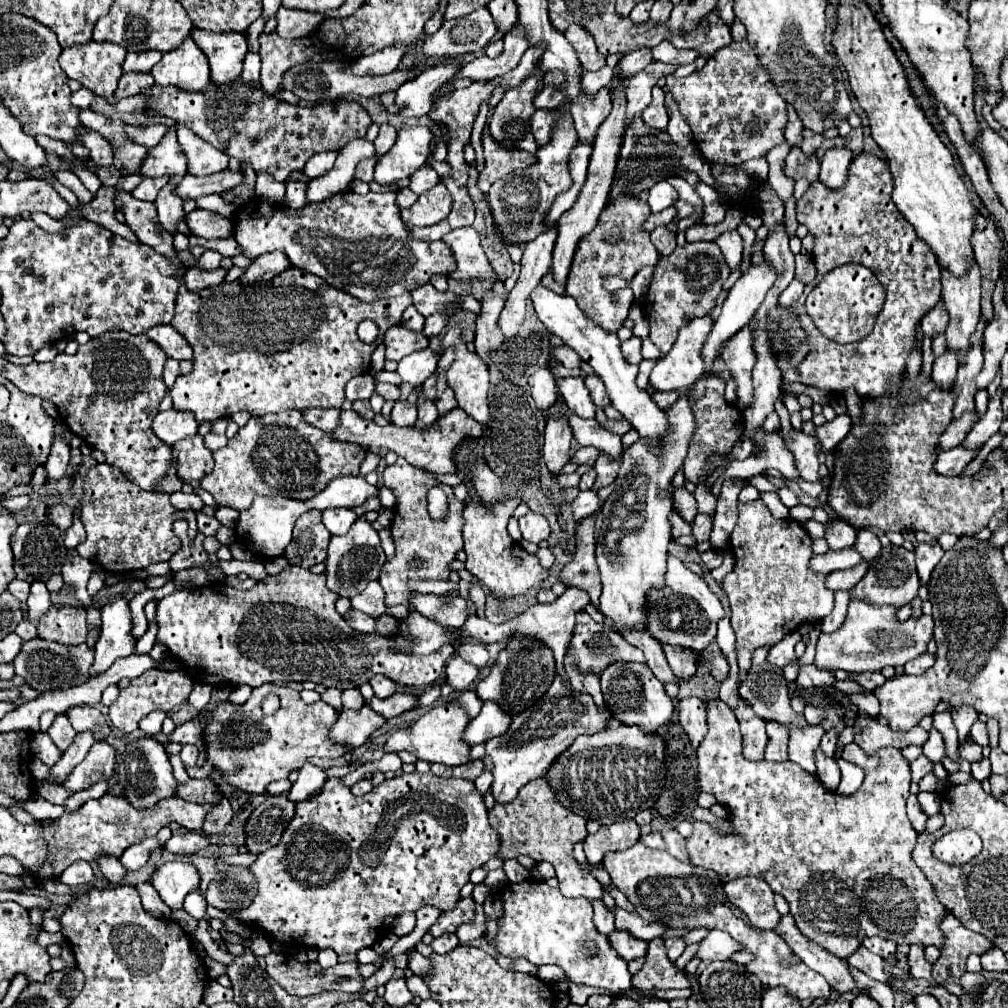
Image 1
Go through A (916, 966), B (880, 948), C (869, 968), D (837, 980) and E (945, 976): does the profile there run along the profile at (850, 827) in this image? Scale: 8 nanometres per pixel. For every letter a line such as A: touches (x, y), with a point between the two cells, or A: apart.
A: touches (917, 943)
B: touches (879, 937)
C: touches (854, 951)
D: touches (813, 941)
E: touches (942, 931)

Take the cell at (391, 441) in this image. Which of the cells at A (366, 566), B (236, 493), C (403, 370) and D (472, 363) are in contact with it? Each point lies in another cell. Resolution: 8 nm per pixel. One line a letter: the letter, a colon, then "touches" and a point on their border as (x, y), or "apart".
A: apart
B: touches (346, 441)
C: apart
D: touches (470, 415)

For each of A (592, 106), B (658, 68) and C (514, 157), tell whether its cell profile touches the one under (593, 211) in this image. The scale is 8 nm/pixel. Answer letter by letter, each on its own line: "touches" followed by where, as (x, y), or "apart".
A: touches (606, 117)
B: touches (625, 104)
C: apart

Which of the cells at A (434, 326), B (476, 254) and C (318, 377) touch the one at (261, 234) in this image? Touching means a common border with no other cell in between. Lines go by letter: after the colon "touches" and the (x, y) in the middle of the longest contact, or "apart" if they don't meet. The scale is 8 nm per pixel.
A: apart
B: touches (451, 255)
C: touches (346, 291)

